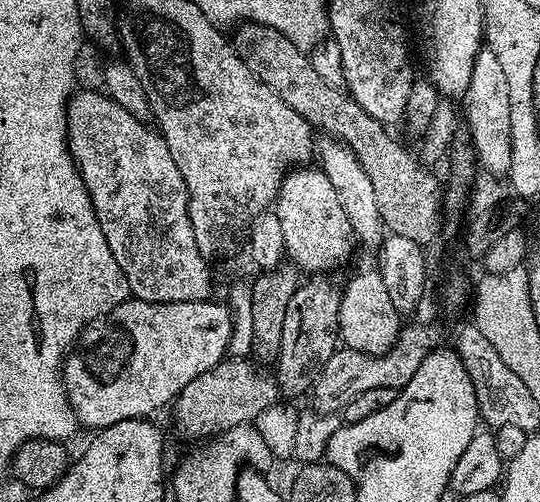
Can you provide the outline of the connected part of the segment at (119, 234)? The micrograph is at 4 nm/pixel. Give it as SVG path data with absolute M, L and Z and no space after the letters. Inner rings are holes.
M80 88L72 92L67 103L67 150L75 160L79 169L79 178L85 183L89 199L93 203L93 211L97 215L97 223L101 223L101 235L105 235L105 243L109 243L109 251L113 251L113 259L117 259L117 267L121 267L126 288L132 298L141 301L152 301L168 305L182 301L206 301L211 293L211 269L208 258L197 251L197 239L193 239L193 227L189 223L189 207L187 206L187 188L181 179L181 171L177 171L177 163L173 163L173 155L169 155L169 147L163 142L162 136L146 121L138 121L125 107L102 91L94 93L91 89Z

